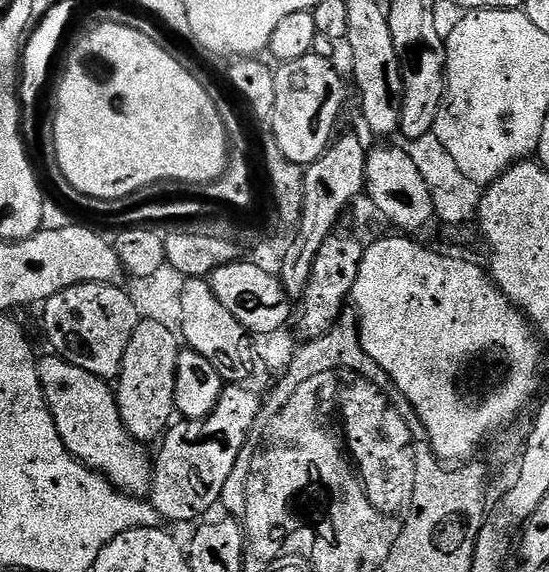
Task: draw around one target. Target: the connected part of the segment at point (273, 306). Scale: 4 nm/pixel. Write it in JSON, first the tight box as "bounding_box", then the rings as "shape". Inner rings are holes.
{"bounding_box":[211,261,295,336],"shape":[[[234,261],[215,269],[211,276],[213,292],[219,301],[239,321],[245,326],[246,332],[254,336],[273,333],[275,330],[284,328],[289,322],[289,314],[294,314],[295,307],[289,295],[285,292],[285,287],[281,284],[278,276],[265,273],[258,266],[248,261]]]}

